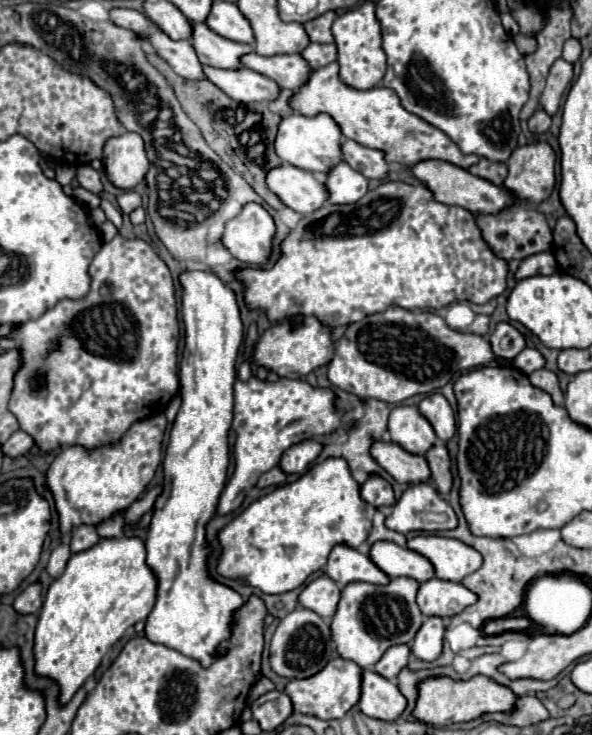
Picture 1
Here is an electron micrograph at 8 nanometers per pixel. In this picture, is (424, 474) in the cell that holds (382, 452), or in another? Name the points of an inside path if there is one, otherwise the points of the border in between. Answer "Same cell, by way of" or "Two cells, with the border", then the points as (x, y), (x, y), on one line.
Same cell, by way of (406, 459)

